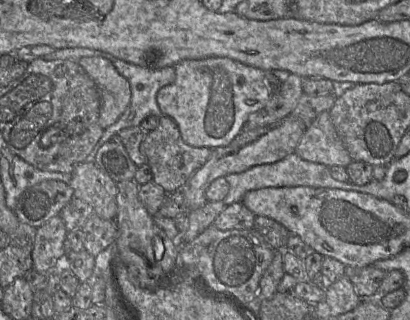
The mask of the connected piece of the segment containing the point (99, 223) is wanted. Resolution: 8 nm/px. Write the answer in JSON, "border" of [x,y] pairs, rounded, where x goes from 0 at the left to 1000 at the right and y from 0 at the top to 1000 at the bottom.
{"border":[[[227,666],[198,713],[207,781],[227,800],[280,759],[288,741],[283,688],[263,688]]]}

